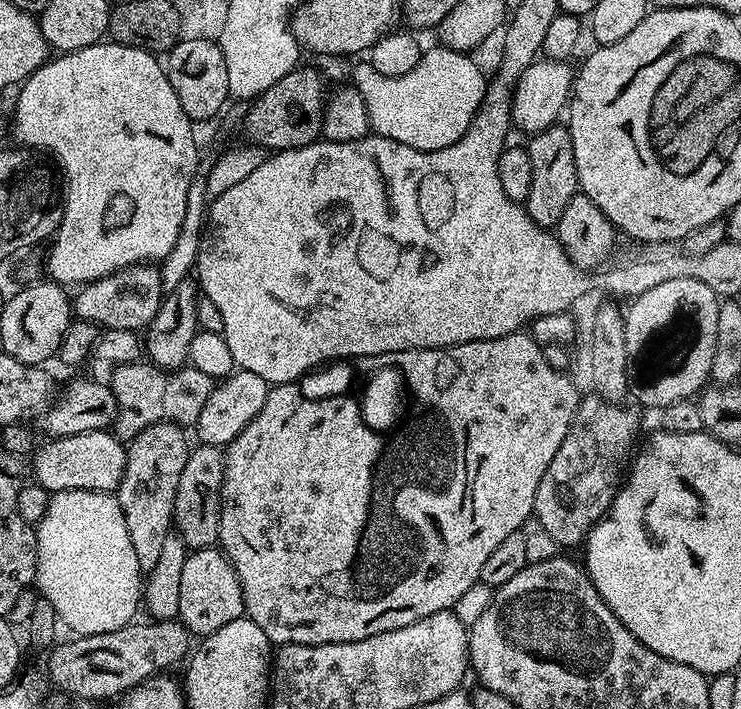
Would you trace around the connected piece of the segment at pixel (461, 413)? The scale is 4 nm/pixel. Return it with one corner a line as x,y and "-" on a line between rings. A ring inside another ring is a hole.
521,330
506,334
502,338
475,340
465,344
455,344
449,348
413,348
406,351
384,352
378,356
360,356
342,360
318,371
310,372
303,377
302,382
277,384
269,387
266,406
262,406
262,410
258,410
258,414
250,422
250,426
246,426
246,430
242,430
242,434
238,434
232,444
227,445
224,452
224,481
220,491
220,539
218,544
234,566
234,570
238,574
238,582
242,582
242,598
244,599
246,616
257,623
266,634
266,638
276,646
281,644
341,644
342,642
358,642
362,638
370,638
374,634
386,634
390,630
410,626
410,622
418,622
418,618
426,618
430,614
455,609
458,598
462,598
462,594
466,594
466,590
470,590
470,586
478,583
486,558
490,558
490,554
494,554
494,549
505,538
510,538
510,534
521,531
524,524
533,519
534,498
538,494
538,482
542,482
542,474
546,474
546,466
550,466
554,454
558,454
558,446
562,446
562,438
566,438
582,399
582,392
576,389
575,382
568,375
567,371
560,371
550,366
544,357
543,347
527,331
-
442,488
448,488
448,492
444,492
444,496
428,496
428,490
436,492

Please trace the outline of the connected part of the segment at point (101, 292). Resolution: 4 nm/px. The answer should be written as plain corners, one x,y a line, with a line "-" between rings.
145,262
131,268
122,268
112,276
103,276
101,280
91,280
90,283
83,285
77,291
80,293
71,297
75,319
89,320
100,330
109,328
110,330
130,330
139,333
141,330
147,329
148,324
154,318
154,314
158,314
158,306
164,301
166,295
166,283
164,284
164,280
156,268
159,267

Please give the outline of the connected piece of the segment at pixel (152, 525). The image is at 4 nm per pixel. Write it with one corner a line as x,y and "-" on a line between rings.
161,422
143,428
127,445
124,477
114,495
124,511
126,530
130,530
130,542
134,542
134,554
138,554
138,566
144,574
154,570
162,546
174,528
174,494
178,494
178,478
182,478
182,466
186,466
190,451
184,436
185,429
180,425

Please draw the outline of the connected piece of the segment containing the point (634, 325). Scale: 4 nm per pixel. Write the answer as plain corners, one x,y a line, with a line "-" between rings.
675,278
646,290
627,306
626,388
631,399
633,396
653,410
670,406
670,402
693,399
709,383
714,366
721,306
717,294
698,278

